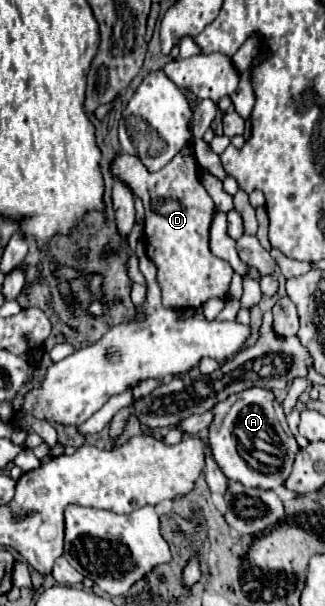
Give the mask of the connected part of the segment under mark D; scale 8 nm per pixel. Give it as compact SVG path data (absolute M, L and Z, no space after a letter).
M186 146L172 162L158 172L148 172L146 166L128 154L114 160L112 172L128 182L134 196L142 198L146 220L146 256L156 266L156 280L162 290L164 308L194 308L198 310L210 298L224 300L232 280L232 266L210 252L210 224L216 206L206 188L198 180L198 162L194 148Z

